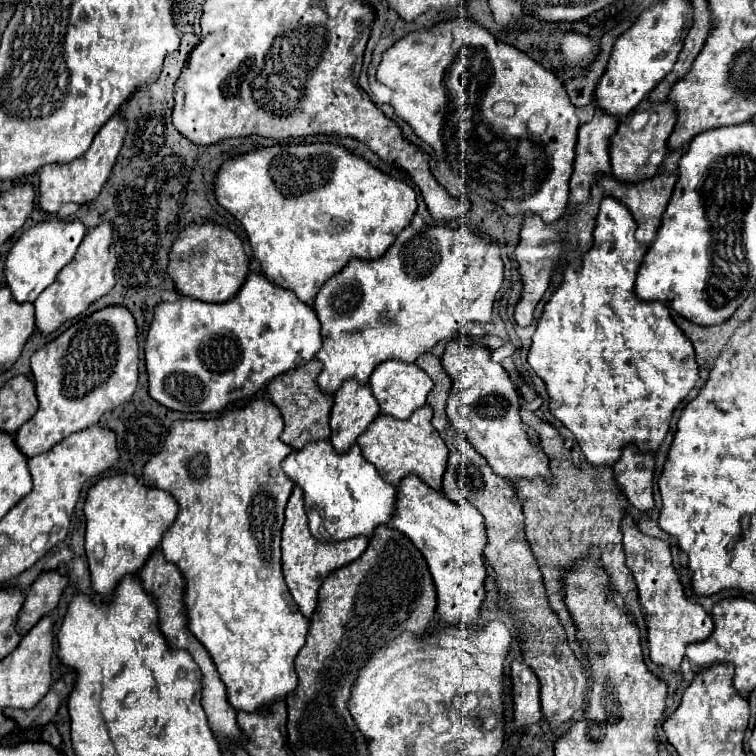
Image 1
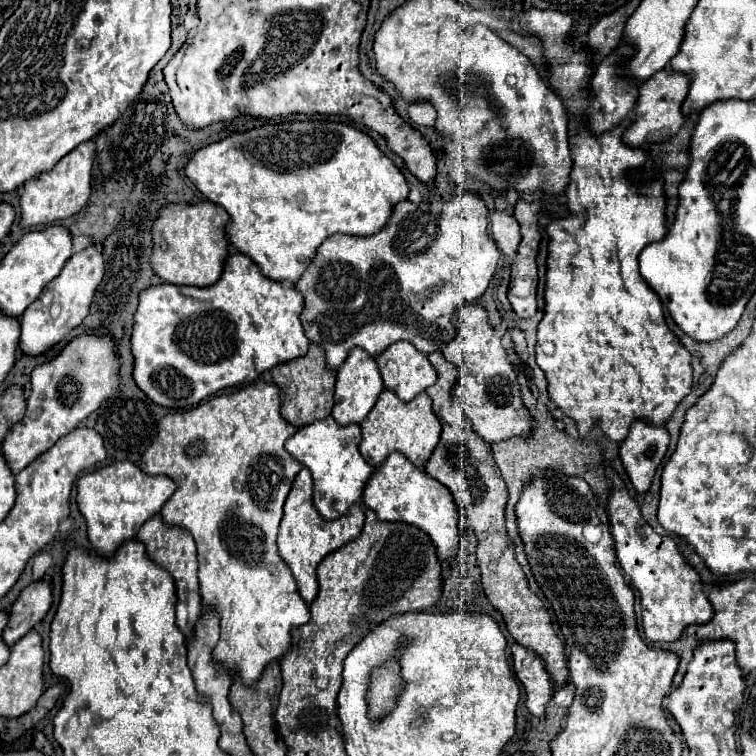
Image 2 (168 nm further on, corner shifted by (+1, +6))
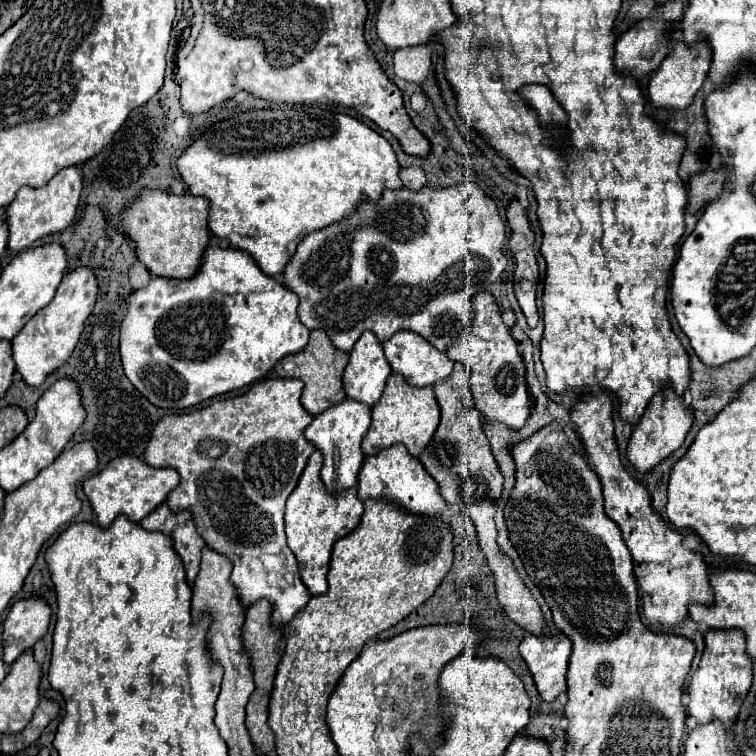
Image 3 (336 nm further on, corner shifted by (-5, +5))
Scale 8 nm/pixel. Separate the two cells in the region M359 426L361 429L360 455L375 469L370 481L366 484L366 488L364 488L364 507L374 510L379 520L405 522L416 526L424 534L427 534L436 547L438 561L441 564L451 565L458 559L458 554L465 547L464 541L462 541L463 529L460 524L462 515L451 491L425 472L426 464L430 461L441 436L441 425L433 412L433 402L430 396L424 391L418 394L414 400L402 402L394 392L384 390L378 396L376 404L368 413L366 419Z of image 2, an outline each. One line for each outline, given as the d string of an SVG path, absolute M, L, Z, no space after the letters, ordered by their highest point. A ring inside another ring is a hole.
M384 390L359 426L360 455L374 469L384 465L385 460L389 459L393 452L400 452L414 467L425 470L441 436L441 425L433 412L433 402L425 391L410 402L402 402L394 392Z
M393 452L384 465L375 469L364 488L363 505L374 510L379 520L405 522L422 530L436 547L441 564L451 565L465 547L460 524L462 515L451 491L438 480L434 480L425 470L414 467L400 452Z

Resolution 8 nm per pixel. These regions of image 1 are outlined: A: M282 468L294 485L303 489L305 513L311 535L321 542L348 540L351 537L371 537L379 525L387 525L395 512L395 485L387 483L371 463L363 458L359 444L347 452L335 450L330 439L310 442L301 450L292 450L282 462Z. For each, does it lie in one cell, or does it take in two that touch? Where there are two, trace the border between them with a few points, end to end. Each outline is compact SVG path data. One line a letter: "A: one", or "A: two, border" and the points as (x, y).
A: one

